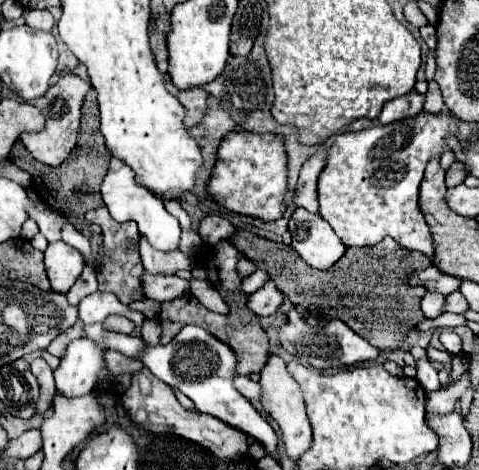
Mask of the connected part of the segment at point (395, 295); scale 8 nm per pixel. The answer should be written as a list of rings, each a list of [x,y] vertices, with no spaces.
[[[237,229],[233,237],[229,237],[229,243],[235,245],[245,259],[253,261],[257,269],[265,271],[293,305],[311,311],[317,309],[323,315],[345,321],[379,351],[401,349],[409,329],[425,319],[419,309],[423,287],[409,287],[407,279],[417,269],[431,265],[431,259],[419,251],[399,247],[399,243],[389,237],[373,247],[347,247],[345,255],[327,271],[309,267],[289,245],[261,239],[243,229]]]

